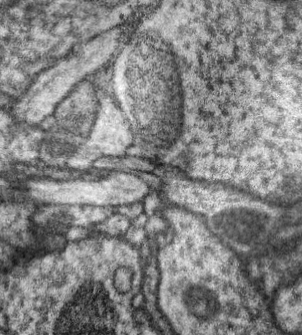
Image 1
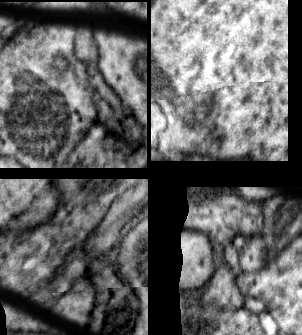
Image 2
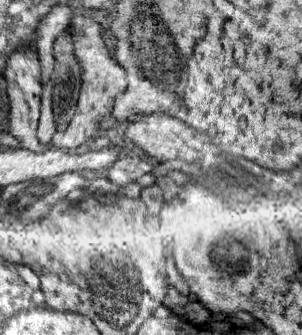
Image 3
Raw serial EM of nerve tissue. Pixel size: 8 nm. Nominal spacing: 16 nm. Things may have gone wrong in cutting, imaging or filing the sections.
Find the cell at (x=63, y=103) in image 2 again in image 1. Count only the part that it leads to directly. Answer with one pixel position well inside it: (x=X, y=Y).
(x=64, y=306)

